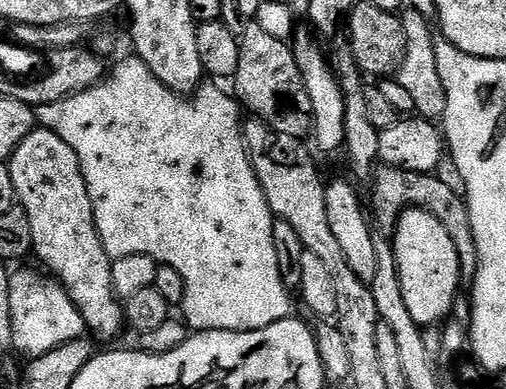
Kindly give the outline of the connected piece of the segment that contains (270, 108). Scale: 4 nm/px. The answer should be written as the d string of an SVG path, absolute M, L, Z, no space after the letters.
M255 23L250 24L248 30L241 32L238 45L240 46L240 66L232 81L232 92L239 105L245 111L247 108L253 119L263 120L268 126L272 126L272 130L280 134L292 134L299 138L309 137L312 132L312 102L308 102L308 90L304 86L300 66L296 66L293 47L285 40L271 38Z

